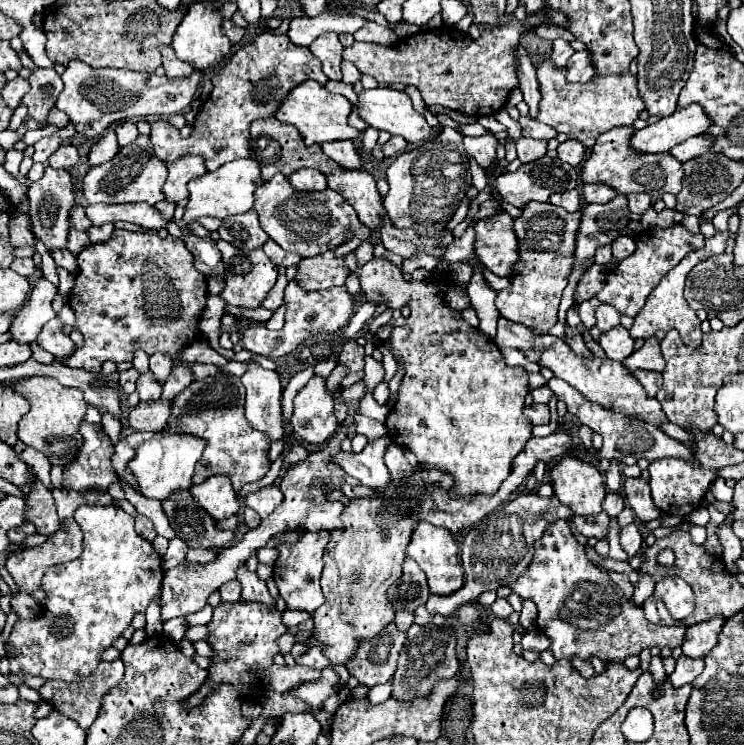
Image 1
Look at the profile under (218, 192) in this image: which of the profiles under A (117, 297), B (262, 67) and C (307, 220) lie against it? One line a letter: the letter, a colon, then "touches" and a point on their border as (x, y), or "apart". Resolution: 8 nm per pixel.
A: apart
B: touches (228, 161)
C: touches (254, 193)

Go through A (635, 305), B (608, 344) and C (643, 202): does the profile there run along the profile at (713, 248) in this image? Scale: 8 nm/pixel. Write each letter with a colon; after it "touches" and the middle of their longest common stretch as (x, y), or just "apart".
A: touches (667, 273)
B: touches (630, 335)
C: apart

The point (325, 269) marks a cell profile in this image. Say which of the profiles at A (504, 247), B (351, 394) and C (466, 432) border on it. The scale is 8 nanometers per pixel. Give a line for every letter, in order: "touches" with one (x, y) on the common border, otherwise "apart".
A: apart
B: apart
C: touches (346, 265)

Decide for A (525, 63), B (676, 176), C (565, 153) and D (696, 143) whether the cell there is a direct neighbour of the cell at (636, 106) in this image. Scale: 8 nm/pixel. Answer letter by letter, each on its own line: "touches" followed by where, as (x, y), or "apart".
A: touches (538, 90)
B: touches (608, 130)
C: touches (580, 142)
D: apart

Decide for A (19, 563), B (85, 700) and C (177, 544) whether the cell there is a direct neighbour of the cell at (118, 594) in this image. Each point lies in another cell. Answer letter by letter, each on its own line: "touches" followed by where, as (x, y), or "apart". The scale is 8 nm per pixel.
A: touches (69, 560)
B: touches (77, 680)
C: touches (161, 563)

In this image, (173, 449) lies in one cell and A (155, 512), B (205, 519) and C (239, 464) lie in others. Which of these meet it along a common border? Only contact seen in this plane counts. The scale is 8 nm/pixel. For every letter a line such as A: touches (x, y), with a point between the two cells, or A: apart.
A: touches (148, 497)
B: touches (174, 493)
C: touches (202, 451)

